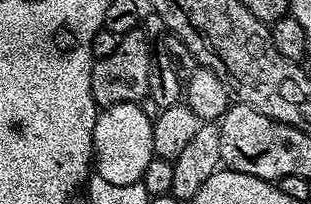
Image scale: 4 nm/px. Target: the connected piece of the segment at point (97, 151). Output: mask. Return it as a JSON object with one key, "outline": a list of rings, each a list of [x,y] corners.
{"outline":[[[119,103],[106,105],[97,114],[93,132],[93,161],[96,176],[107,179],[107,183],[138,184],[143,171],[147,171],[147,163],[153,161],[153,117],[141,108],[137,103]]]}

